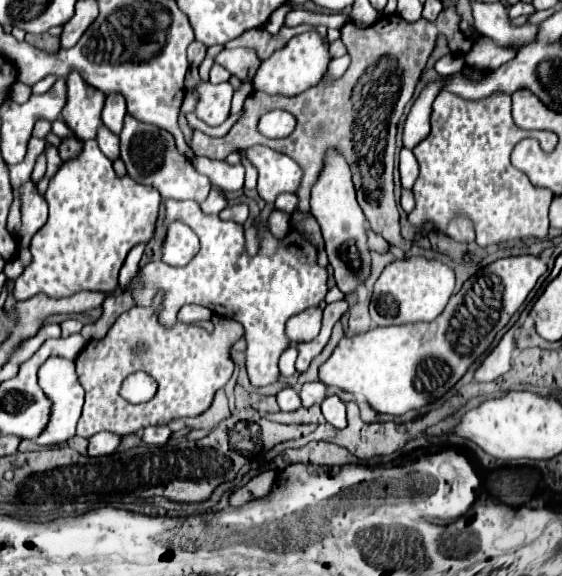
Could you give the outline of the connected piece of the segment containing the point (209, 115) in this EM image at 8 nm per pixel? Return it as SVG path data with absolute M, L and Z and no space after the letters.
M190 67L186 77L186 89L198 89L200 101L196 105L196 115L204 119L210 127L222 125L230 117L230 103L234 95L234 87L230 83L202 83L198 77L198 67Z

